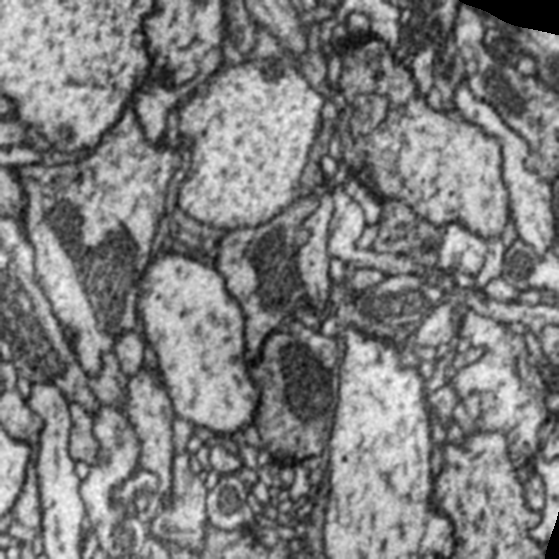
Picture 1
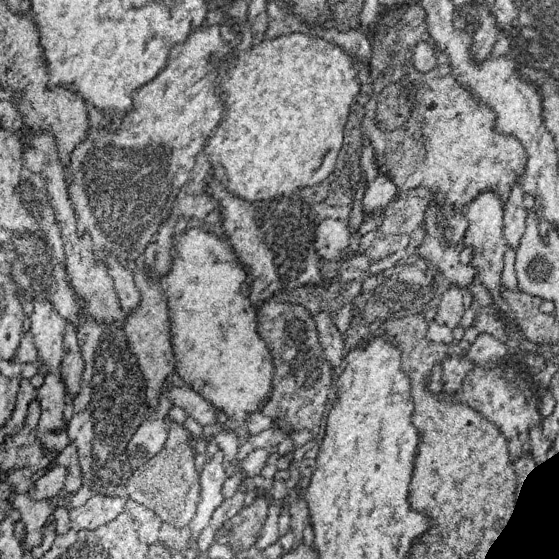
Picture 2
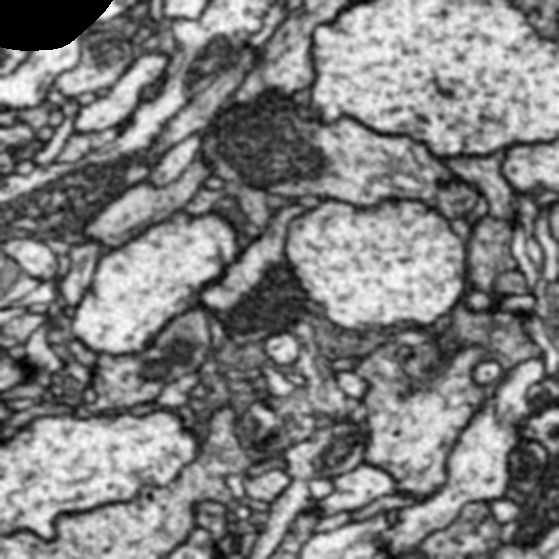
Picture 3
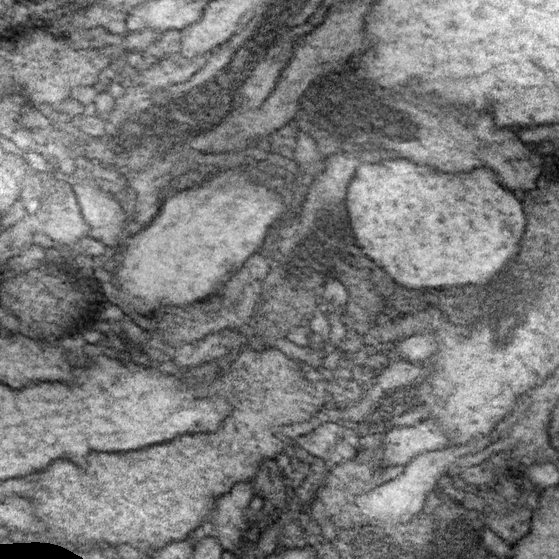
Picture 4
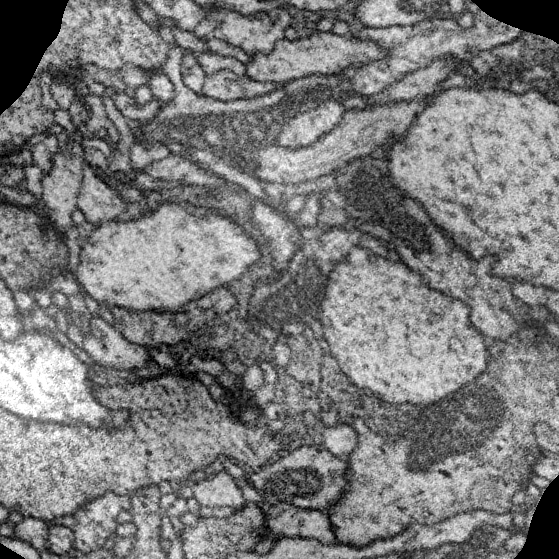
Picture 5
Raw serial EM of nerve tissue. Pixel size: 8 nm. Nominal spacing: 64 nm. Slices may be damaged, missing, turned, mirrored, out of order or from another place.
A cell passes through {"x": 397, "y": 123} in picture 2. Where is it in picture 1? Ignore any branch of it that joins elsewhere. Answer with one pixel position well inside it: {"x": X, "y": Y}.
{"x": 369, "y": 109}

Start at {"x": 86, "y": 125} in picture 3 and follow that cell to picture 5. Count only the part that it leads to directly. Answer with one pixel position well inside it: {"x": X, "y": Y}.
{"x": 328, "y": 54}

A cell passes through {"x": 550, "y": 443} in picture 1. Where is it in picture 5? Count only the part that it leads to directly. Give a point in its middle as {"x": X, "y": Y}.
{"x": 60, "y": 540}

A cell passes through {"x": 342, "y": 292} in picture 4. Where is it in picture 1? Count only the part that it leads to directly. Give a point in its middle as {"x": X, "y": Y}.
{"x": 314, "y": 262}

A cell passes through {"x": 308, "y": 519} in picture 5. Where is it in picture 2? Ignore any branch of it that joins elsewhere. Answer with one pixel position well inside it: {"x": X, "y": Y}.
{"x": 485, "y": 215}

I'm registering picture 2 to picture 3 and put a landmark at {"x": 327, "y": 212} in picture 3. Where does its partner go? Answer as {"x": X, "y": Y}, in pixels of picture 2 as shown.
{"x": 216, "y": 147}

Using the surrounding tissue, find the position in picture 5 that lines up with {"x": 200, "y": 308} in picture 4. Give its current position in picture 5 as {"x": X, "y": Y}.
{"x": 150, "y": 317}

